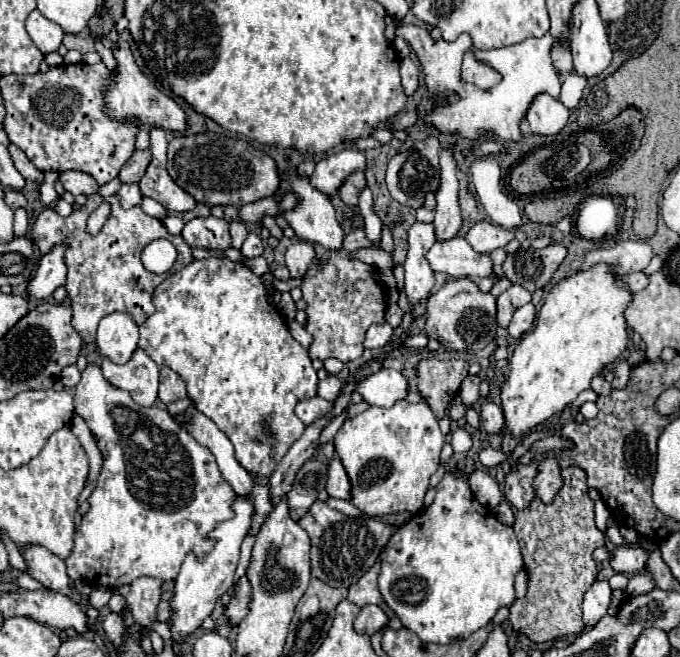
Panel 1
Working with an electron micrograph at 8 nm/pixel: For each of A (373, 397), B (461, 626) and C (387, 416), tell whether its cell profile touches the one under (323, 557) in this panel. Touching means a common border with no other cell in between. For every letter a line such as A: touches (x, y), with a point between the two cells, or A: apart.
A: apart
B: touches (391, 536)
C: touches (371, 516)

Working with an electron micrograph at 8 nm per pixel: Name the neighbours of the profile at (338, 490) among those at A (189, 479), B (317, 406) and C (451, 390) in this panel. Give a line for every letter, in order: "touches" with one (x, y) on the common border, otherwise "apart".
A: apart
B: apart
C: apart

